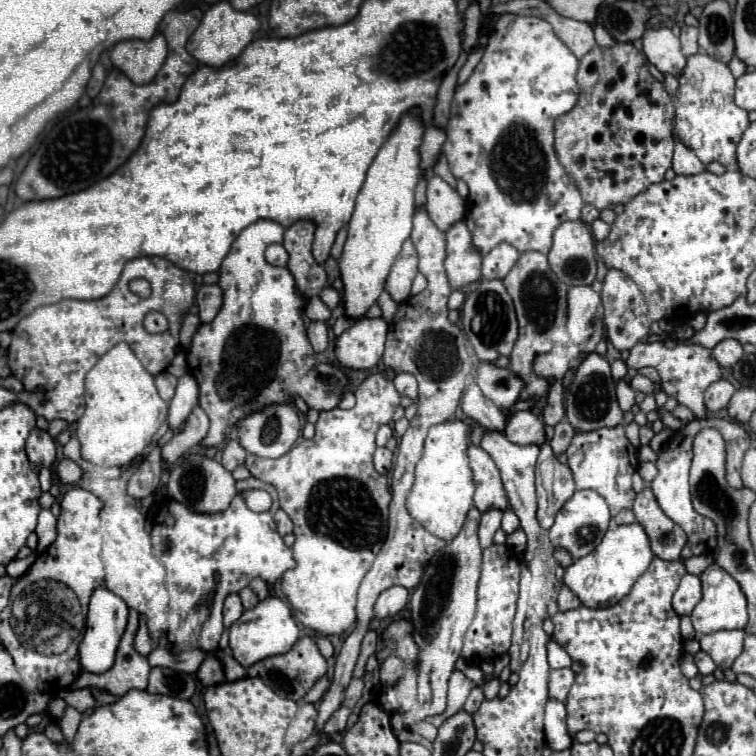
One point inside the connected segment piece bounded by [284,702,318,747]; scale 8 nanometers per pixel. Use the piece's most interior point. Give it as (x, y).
(303, 725)

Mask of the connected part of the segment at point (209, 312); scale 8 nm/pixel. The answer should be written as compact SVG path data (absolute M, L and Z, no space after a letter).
M202 284L196 292L196 304L200 310L200 320L202 322L210 322L216 312L220 310L220 302L222 302L222 290L218 284Z

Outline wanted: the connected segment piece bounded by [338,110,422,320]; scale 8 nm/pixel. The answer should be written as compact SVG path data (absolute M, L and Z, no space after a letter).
M418 110L406 114L392 136L376 154L372 166L368 168L366 182L358 192L354 214L348 222L348 238L344 252L338 260L340 278L344 284L344 316L350 320L360 320L366 316L368 308L376 304L378 296L386 286L390 268L400 254L402 242L410 236L412 216L414 216L414 188L420 178L420 156L418 146L422 142L422 124Z

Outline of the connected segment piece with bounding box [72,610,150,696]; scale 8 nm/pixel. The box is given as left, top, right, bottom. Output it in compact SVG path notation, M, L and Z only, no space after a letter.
M130 610L126 632L120 640L114 666L104 674L82 672L72 688L98 688L114 696L124 696L128 690L146 690L150 664L148 658L134 650L134 636L138 632L138 612Z

